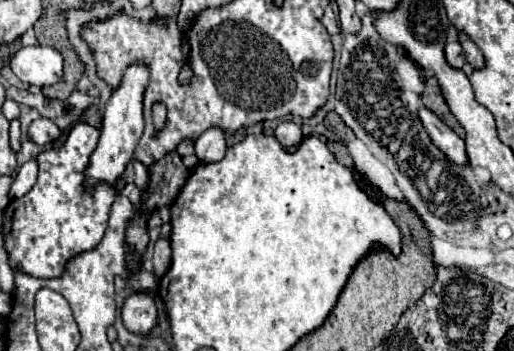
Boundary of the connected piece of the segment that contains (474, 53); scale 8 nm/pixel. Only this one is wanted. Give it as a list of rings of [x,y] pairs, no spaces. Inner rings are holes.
[[[465,34],[459,36],[459,42],[461,42],[461,46],[463,46],[463,52],[465,52],[467,62],[469,62],[475,70],[481,70],[481,68],[485,66],[485,58],[483,58],[481,50],[479,50],[479,48],[477,48]]]

